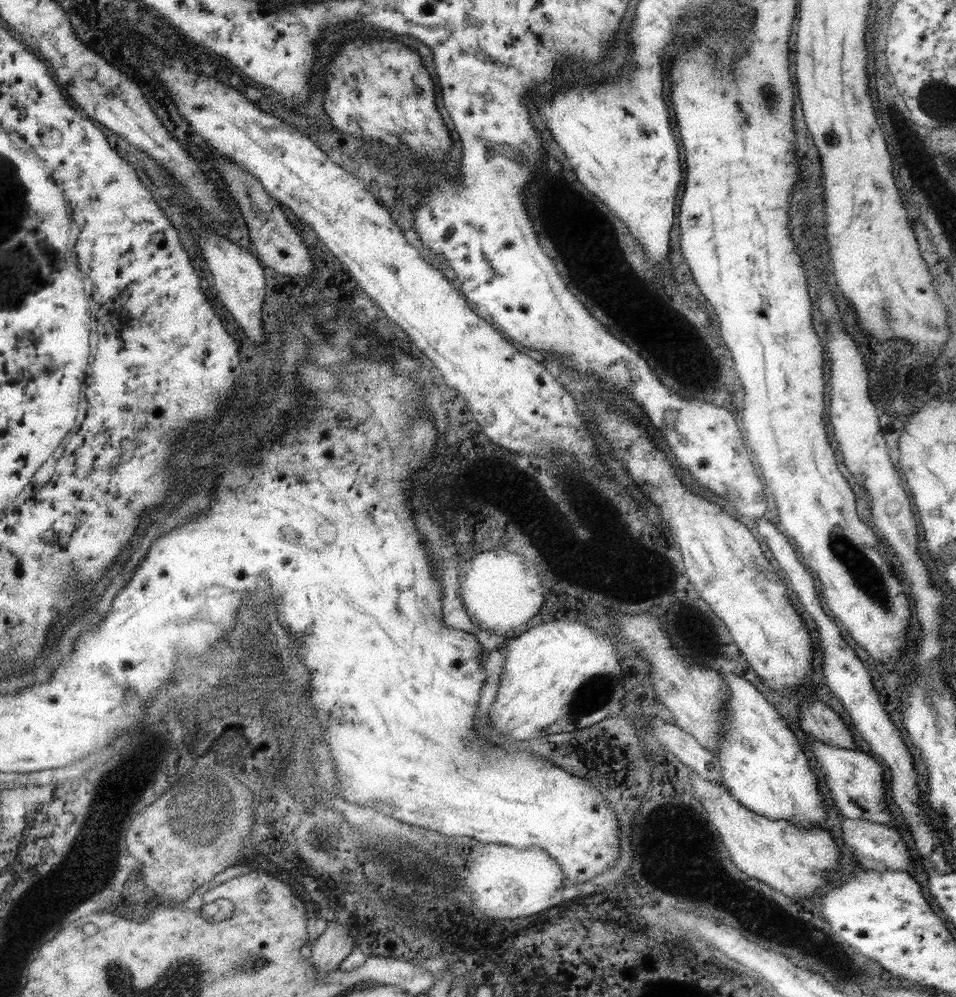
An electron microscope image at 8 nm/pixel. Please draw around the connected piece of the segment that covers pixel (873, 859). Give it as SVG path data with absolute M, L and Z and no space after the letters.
M842 816L841 840L848 846L863 869L899 870L907 871L911 875L911 858L913 857L910 856L907 846L901 842L899 834L893 828L867 819L849 819Z

